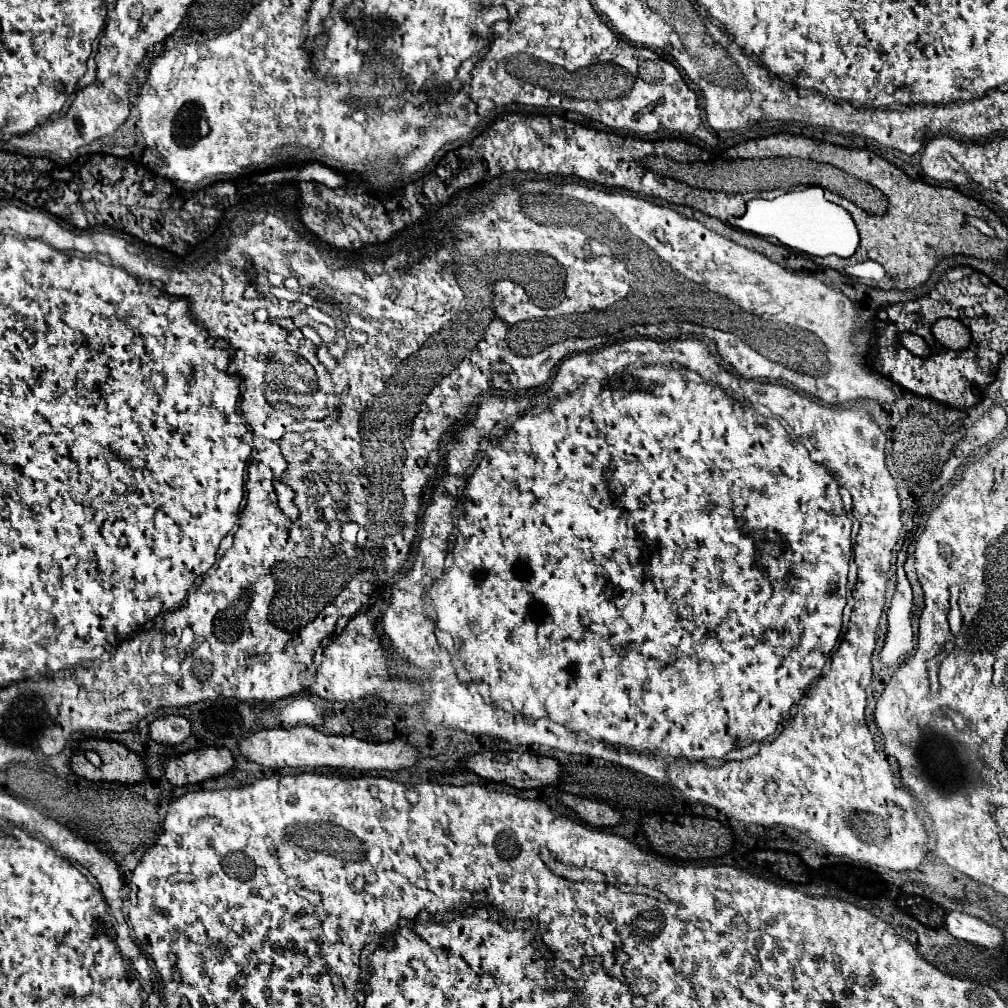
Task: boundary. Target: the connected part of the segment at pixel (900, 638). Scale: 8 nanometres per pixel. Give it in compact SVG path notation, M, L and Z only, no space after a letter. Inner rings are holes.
M898 553L898 583L896 583L896 593L892 597L892 607L888 611L888 633L886 633L886 643L880 651L880 661L884 665L896 665L902 663L910 651L914 649L914 639L912 639L912 589L904 573L904 561L906 553Z

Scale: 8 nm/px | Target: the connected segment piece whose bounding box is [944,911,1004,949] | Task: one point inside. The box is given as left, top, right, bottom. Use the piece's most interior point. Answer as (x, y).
(971, 929)

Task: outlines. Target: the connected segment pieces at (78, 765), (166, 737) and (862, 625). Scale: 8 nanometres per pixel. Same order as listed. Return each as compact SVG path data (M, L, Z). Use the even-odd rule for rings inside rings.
M86 739L80 743L76 755L72 757L72 771L90 781L118 781L136 785L148 775L146 763L140 755L130 751L126 745L104 739ZM86 751L94 751L102 759L102 767L94 767L86 759Z
M170 715L164 719L156 719L150 725L150 737L162 745L180 745L192 735L192 725L188 719L180 715Z
M640 337L640 338L634 338L634 339L630 339L630 340L626 340L626 341L624 341L624 342L622 342L622 343L620 343L620 344L613 344L613 345L609 345L609 346L606 346L606 347L604 347L604 348L603 348L603 349L600 349L600 350L598 350L598 351L587 351L587 352L580 352L580 353L576 353L576 354L573 354L573 355L572 355L572 356L571 356L571 357L569 357L569 358L567 358L567 359L566 359L566 361L563 361L563 362L562 362L562 363L561 363L561 364L560 364L560 365L559 365L559 369L558 369L558 373L557 373L557 377L558 377L558 381L559 381L559 382L553 382L553 383L552 383L552 385L551 385L551 394L553 394L553 392L552 392L552 391L553 391L553 390L554 390L554 391L556 391L556 388L558 388L558 386L563 386L563 384L564 384L564 395L562 395L562 397L558 397L558 398L557 398L557 400L556 400L556 401L555 401L555 402L554 402L554 403L553 403L553 404L552 404L552 405L550 405L550 407L548 407L548 409L544 409L544 411L542 411L542 413L536 413L536 415L534 415L534 414L531 414L531 415L530 415L530 414L529 414L529 415L528 415L528 413L526 413L526 414L523 414L523 415L521 415L521 416L519 416L519 415L518 415L518 416L517 416L517 400L523 400L523 398L503 398L503 397L499 397L499 396L498 396L498 397L496 397L496 396L494 396L494 395L491 395L491 396L490 396L490 397L488 397L488 398L487 398L487 399L486 399L486 400L485 400L485 401L483 401L483 402L482 402L482 403L481 403L481 404L480 404L480 405L479 405L479 407L478 407L478 410L477 410L477 412L476 412L476 417L475 417L475 419L474 419L474 420L472 420L472 421L471 421L471 422L470 422L470 423L468 423L468 424L464 424L464 425L463 425L463 426L461 426L461 427L460 427L460 428L459 428L459 430L458 430L458 431L457 431L457 433L456 433L456 434L455 434L455 436L454 436L454 437L453 437L453 441L451 441L451 442L449 442L449 443L447 443L447 444L446 444L446 446L445 446L445 447L446 447L446 449L447 449L447 456L446 456L446 459L445 459L445 461L446 461L446 463L447 463L447 465L446 465L446 472L445 472L445 476L444 476L444 477L443 477L443 478L442 478L442 479L440 479L440 481L439 481L439 483L438 483L438 485L437 485L437 486L436 486L436 487L435 487L435 491L434 491L434 493L433 493L433 496L432 496L432 498L431 498L431 499L432 499L432 501L430 501L430 505L428 505L428 507L426 507L426 511L424 511L424 517L422 517L422 535L420 535L420 545L418 545L418 551L416 551L416 557L414 557L414 565L412 565L412 567L410 567L410 569L408 569L408 571L406 571L406 575L404 575L404 577L400 577L400 579L398 579L398 581L396 581L396 583L394 583L394 585L392 585L392 587L390 587L390 605L388 605L388 609L386 609L386 611L384 611L384 613L382 613L382 619L380 619L380 623L378 623L378 629L380 629L380 631L382 631L382 633L384 633L384 635L386 635L386 637L388 637L388 639L390 639L390 647L392 647L392 653L394 653L394 657L396 657L396 659L398 659L398 661L404 661L404 663L408 663L408 665L412 665L412 667L416 667L416 669L422 669L422 671L424 671L424 673L428 673L428 671L430 671L430 699L428 699L428 701L426 701L426 703L424 703L424 707L422 707L422 717L420 717L420 719L422 719L422 721L426 721L426 723L430 723L430 725L436 725L436 727L438 727L438 725L442 725L442 727L458 727L458 729L462 729L462 731L466 731L466 733L472 733L472 735L489 735L489 736L495 736L495 737L498 737L498 738L500 738L500 739L503 739L503 740L504 740L504 741L508 741L508 743L512 743L512 745L548 745L548 747L554 747L554 749L560 749L560 751L564 751L564 753L568 753L568 754L578 754L578 755L586 755L586 756L589 756L589 757L593 757L593 758L601 758L601 759L604 759L604 760L607 760L607 761L612 761L612 763L618 763L618 765L624 765L624 767L628 767L628 769L638 769L638 773L644 773L644 775L648 775L648 777L652 777L652 779L654 779L654 781L658 781L658 783L664 783L664 785L670 785L670 787L674 787L674 789L678 789L678 791L680 791L680 793L682 793L682 795L684 795L684 797L686 797L686 799L688 799L688 801L694 801L694 803L704 803L704 805L710 805L710 807L714 807L714 809L718 809L718 811L722 811L722 813L726 813L726 815L728 815L728 817L730 817L730 819L736 819L736 821L740 821L740 823L744 823L744 825L762 825L762 827L774 827L774 825L784 825L784 827L792 827L792 829L798 829L798 831L802 831L802 833L804 833L804 835L806 835L806 837L808 837L808 839L810 839L810 843L812 843L812 845L816 845L816 847L818 847L818 849L820 849L820 851L822 851L822 853L828 853L828 857L822 857L822 855L818 855L818 857L806 857L806 859L802 859L802 857L800 857L800 858L801 858L801 860L802 860L802 861L803 861L803 862L804 862L804 864L805 864L805 865L806 865L806 866L807 866L807 867L808 867L808 868L809 868L809 869L810 869L810 870L811 870L811 871L814 871L814 870L818 870L818 869L820 869L820 868L821 868L821 867L823 867L823 866L824 866L824 865L826 865L826 866L827 866L827 865L832 865L832 863L836 863L836 862L837 862L837 857L844 857L844 858L846 858L846 859L848 859L848 860L850 860L850 861L851 861L851 862L853 862L853 861L862 861L862 863L868 863L868 865L880 865L880 867L886 867L886 869L894 869L894 871L904 871L904 869L916 869L916 867L918 867L918 865L920 865L920 863L922 863L922 859L924 859L924 857L926 857L926 841L928 841L928 835L926 835L926 829L924 829L924 819L922 819L922 815L920 815L920 811L916 811L916 807L918 807L918 803L916 803L916 799L914 799L914 797L912 797L912 795L910 795L910 793L908 793L908 791L906 791L906 789L900 789L900 787L898 787L898 785L896 785L896 783L894 783L894 773L892 773L892 769L890 769L890 765L888 765L888 761L886 761L886 757L884 757L884 755L882 755L882 753L878 753L878 749L876 749L876 747L874 747L874 737L872 737L872 733L870 733L870 731L868 731L868 725L866 725L866 721L864 721L864 707L866 707L866 687L868 687L868 685L870 685L870 677L872 677L872 665L870 665L870 657L872 657L872 651L874 651L874 645L876 645L876 629L878 629L878 621L880 621L880 615L882 615L882 613L883 613L883 611L884 611L884 605L885 605L885 600L886 600L886 593L887 593L887 591L888 591L888 586L889 586L889 576L888 576L888 575L889 575L889 573L890 573L890 569L891 569L891 567L892 567L892 549L894 549L894 545L896 545L896 541L898 541L898 535L900 535L900 529L902 529L902 521L900 521L900 497L898 497L898 489L896 489L896 479L894 479L894 477L892 477L892 475L890 475L890 471L888 471L888 467L886 467L886 453L884 453L884 447L886 447L886 435L884 435L884 433L882 433L882 429L880 429L880 427L878 427L878 425L876 425L876 421L874 421L874 419L872 419L872 417L870 417L870 413L868 413L868 411L866 411L866 409L856 409L856 407L852 407L852 409L840 409L840 407L832 407L832 405L820 405L820 403L818 403L818 401L814 401L814 399L810 399L810 397L808 397L808 395L804 395L804 393L798 393L798 391L796 391L796 389L792 389L792 387L786 387L786 385L772 385L772 383L756 383L756 381L746 381L746 379L742 379L742 377L738 377L738 376L737 376L737 375L735 375L735 374L734 374L734 373L732 373L732 372L728 372L728 371L724 371L724 369L722 369L722 367L720 367L720 365L718 365L718 363L716 363L716 357L714 357L714 353L710 353L710 349L708 349L708 347L706 347L706 345L704 345L704 343L702 343L702 341L698 341L698 339L696 339L696 338L687 338L687 339L669 339L669 340L664 340L664 341L656 341L656 340L654 340L654 339L651 339L651 338L646 338L646 337ZM477 437L480 437L480 439L484 439L484 441L482 441L482 442L481 442L481 443L480 443L480 445L481 445L481 450L484 450L484 452L483 452L483 454L482 454L482 457L481 457L481 458L479 458L479 459L478 459L478 460L476 460L476 462L475 462L475 464L476 464L476 466L475 466L475 464L474 464L474 469L473 469L473 470L472 470L472 475L470 475L470 477L469 477L469 478L468 478L468 479L467 479L467 480L466 480L466 485L465 485L465 487L464 487L464 497L466 497L466 499L464 499L464 501L466 501L466 505L464 505L464 502L463 502L463 500L461 500L461 499L460 499L460 498L459 498L459 499L458 499L458 497L459 497L459 490L458 490L458 491L457 491L457 490L453 490L453 481L455 481L455 474L459 474L459 472L460 472L460 469L461 469L461 468L460 468L460 467L461 467L461 460L463 460L463 459L462 459L462 458L464 458L464 460L468 460L468 459L466 459L466 458L469 458L469 455L470 455L470 454L468 454L468 453L469 453L469 452L468 452L468 451L469 451L469 450L472 450L472 449L471 449L471 440L475 440L475 439L477 439ZM434 624L435 624L435 632L438 632L438 630L441 630L441 631L443 631L443 632L444 632L444 631L448 631L448 633L450 633L450 634L451 634L451 639L447 639L447 638L437 638L437 636L436 636L436 637L434 637ZM788 717L794 717L794 719L792 719L792 723L790 723L790 725L788 725L788 729L782 729L782 727L781 727L781 729L780 729L780 725L779 725L779 728L778 728L778 730L777 730L777 731L776 731L776 727L778 727L778 721L784 721L784 719L788 719ZM766 737L769 737L769 738L770 738L770 739L769 739L769 740L771 740L771 739L774 739L774 741L772 741L772 743L770 743L770 745L762 745L762 747L760 747L760 753L758 753L758 755L754 755L754 757L750 757L750 759L744 759L744 761L726 761L726 763L722 763L722 765L718 765L718 767L712 767L712 765L706 765L706 763L702 763L702 761L706 761L706 759L722 759L722 757L724 757L724 755L728 755L728 753L730 753L730 751L732 751L732 749L738 749L738 747L746 747L746 745L750 745L750 743L754 743L754 741L758 741L758 743L760 743L760 741L764 741L764 739L766 739ZM626 749L630 749L630 751L638 751L638 753L640 753L640 751L642 751L642 753L660 753L660 755L664 755L664 757L674 757L674 759L680 759L680 757L686 757L686 759L694 759L694 761L700 761L700 763L690 763L690 761L670 761L670 759L660 759L660 757L652 757L652 759L650 759L650 757L646 757L646 755L636 755L636 753L628 753L628 751L626 751Z

